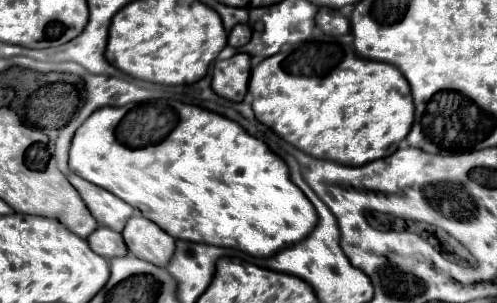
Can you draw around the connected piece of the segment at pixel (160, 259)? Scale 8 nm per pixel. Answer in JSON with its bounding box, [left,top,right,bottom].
[123,217,175,267]

